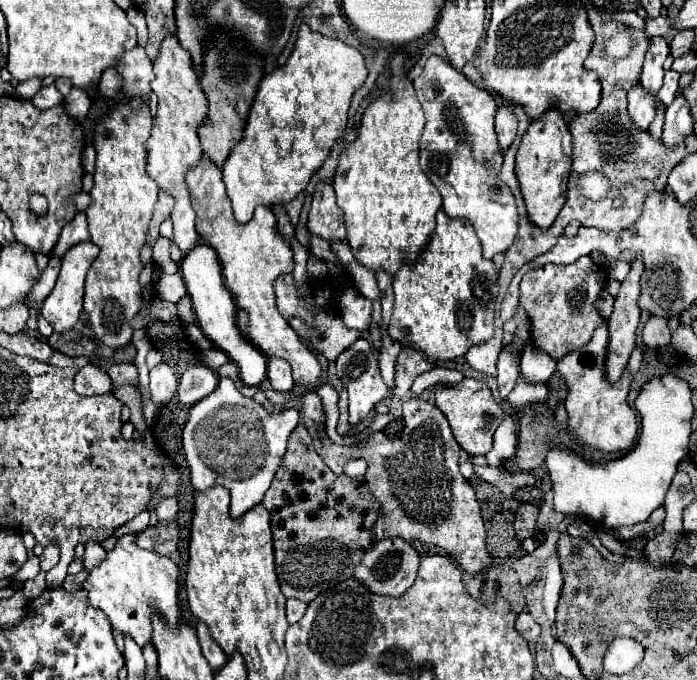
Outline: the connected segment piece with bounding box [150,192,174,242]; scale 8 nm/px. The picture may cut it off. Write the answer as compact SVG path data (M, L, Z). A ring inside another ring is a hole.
M160 192L160 198L156 202L156 210L154 210L154 216L152 216L152 222L150 222L150 236L152 236L152 242L160 236L158 230L160 230L160 224L170 216L174 208L174 198L166 196L164 192Z

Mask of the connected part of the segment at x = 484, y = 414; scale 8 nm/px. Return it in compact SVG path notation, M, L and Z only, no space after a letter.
M464 378L462 382L452 384L452 386L436 386L434 400L436 400L436 406L448 418L452 434L454 434L456 442L460 444L460 448L464 448L472 456L490 452L492 436L494 436L498 424L502 422L504 412L502 412L502 406L492 398L492 392L484 380Z

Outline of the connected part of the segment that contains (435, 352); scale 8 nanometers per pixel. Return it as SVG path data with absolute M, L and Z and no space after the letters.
M442 210L436 214L436 230L428 248L418 256L416 264L404 264L394 276L394 314L388 324L388 334L422 350L432 360L454 360L464 356L474 344L482 344L494 336L494 306L498 296L498 272L492 260L482 256L482 246L470 222L448 218Z

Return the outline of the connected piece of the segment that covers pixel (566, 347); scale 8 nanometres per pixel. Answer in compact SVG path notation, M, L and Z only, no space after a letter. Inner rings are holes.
M580 256L570 266L546 264L542 268L528 270L520 282L520 304L530 316L532 344L546 352L554 362L584 346L604 320L598 314L594 302L606 282L608 272L602 270L600 264L594 264L588 256Z

